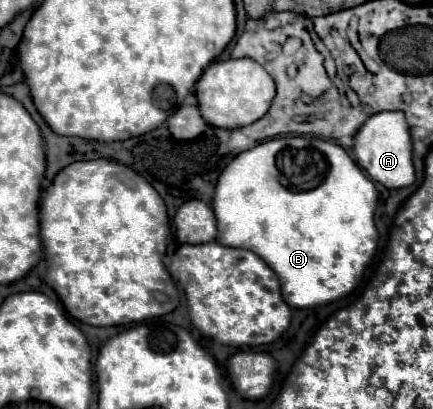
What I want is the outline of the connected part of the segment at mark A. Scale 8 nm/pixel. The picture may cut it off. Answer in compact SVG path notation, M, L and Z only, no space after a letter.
M382 111L372 115L360 131L354 135L354 157L366 173L382 183L388 189L408 187L414 183L414 165L412 165L412 139L410 139L410 127L404 119L402 111Z

